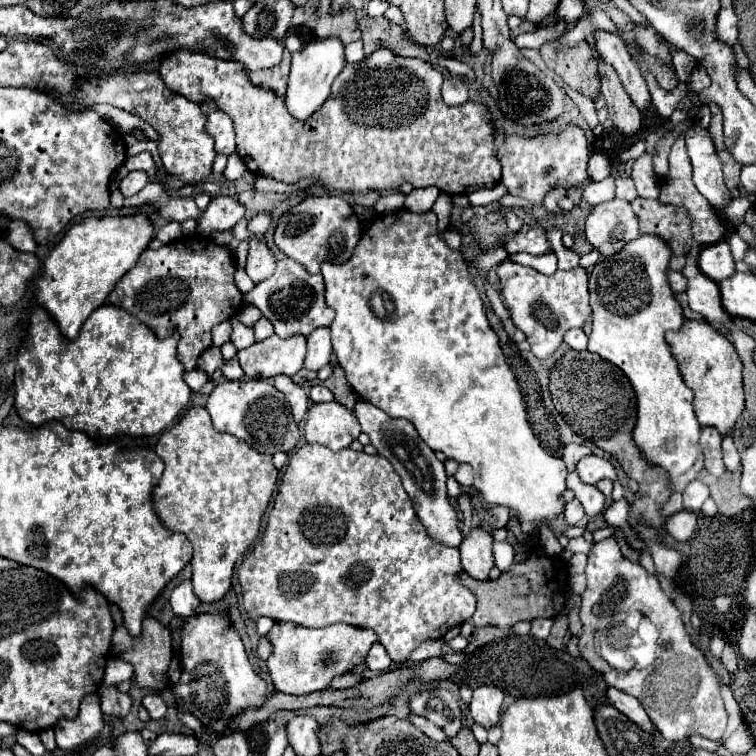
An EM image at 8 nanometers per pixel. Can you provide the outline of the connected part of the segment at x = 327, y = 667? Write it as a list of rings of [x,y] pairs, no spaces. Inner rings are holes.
[[[279,621],[267,637],[273,643],[273,655],[267,659],[271,681],[277,691],[287,695],[305,695],[327,689],[335,675],[347,673],[351,667],[361,665],[371,645],[377,641],[375,631],[349,627],[347,623],[329,625],[325,629],[309,629]]]

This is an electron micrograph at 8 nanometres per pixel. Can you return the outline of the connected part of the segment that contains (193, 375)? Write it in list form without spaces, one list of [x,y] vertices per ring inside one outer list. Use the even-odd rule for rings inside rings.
[[[195,369],[195,371],[191,371],[191,373],[189,373],[189,377],[185,377],[185,381],[187,381],[187,385],[189,385],[193,391],[199,391],[199,389],[205,385],[207,377],[205,377],[205,373],[203,373],[203,371]]]

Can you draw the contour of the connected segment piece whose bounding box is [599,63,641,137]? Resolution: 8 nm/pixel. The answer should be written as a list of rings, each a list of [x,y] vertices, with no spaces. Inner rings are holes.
[[[601,63],[599,69],[601,69],[601,93],[605,99],[607,113],[615,123],[615,127],[623,131],[623,135],[633,137],[641,129],[641,113],[625,93],[617,71],[613,71],[609,63]]]

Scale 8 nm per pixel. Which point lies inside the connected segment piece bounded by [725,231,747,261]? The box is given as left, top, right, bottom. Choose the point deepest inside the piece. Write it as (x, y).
(738, 247)

